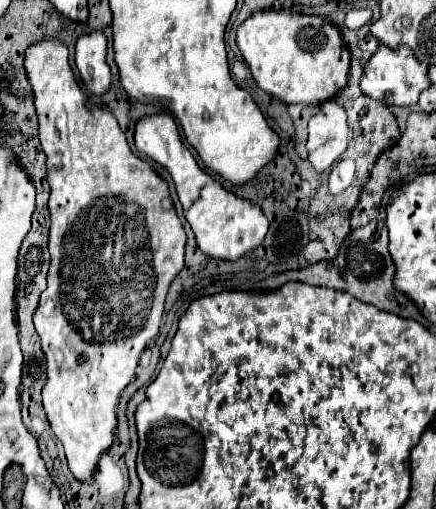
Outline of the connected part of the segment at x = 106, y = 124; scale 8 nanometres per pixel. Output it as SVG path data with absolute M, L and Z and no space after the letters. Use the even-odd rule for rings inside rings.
M42 37L42 39L38 39L36 43L32 43L26 49L24 69L26 69L26 75L28 75L30 85L32 85L32 93L34 93L34 103L36 103L38 123L40 123L40 143L42 143L42 149L44 149L44 153L48 157L46 159L46 163L48 163L48 183L52 187L50 201L48 201L50 221L52 221L48 249L50 249L52 263L50 263L50 271L48 271L48 287L42 293L40 307L34 313L34 325L36 325L36 331L38 331L40 339L42 339L42 349L44 349L46 367L48 367L48 371L46 371L48 373L48 381L46 381L46 385L42 389L42 399L44 399L44 409L46 409L48 421L52 425L52 431L64 445L68 467L70 467L72 475L78 481L92 481L100 453L104 453L114 441L118 397L120 397L122 389L134 379L134 369L138 365L138 359L140 359L146 343L158 333L158 327L160 327L160 321L162 321L162 313L164 313L164 299L166 299L168 287L170 287L174 277L184 267L186 231L182 227L182 221L176 215L174 203L170 199L168 183L158 175L158 171L154 171L154 167L148 161L142 161L140 157L136 157L130 151L130 147L126 143L126 135L118 127L116 117L108 109L92 103L90 97L86 95L86 91L76 81L76 75L74 75L70 63L68 63L68 47L62 41L54 39L54 37Z

